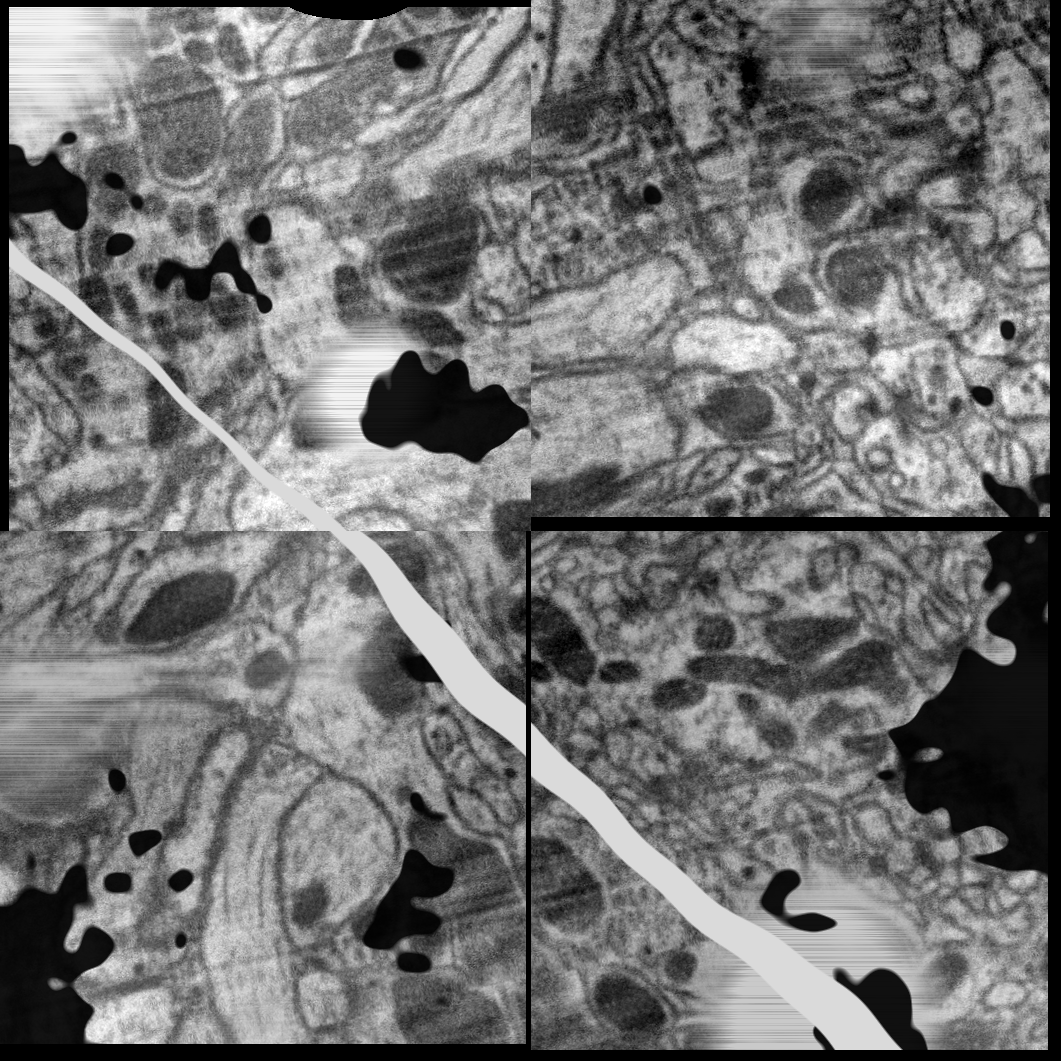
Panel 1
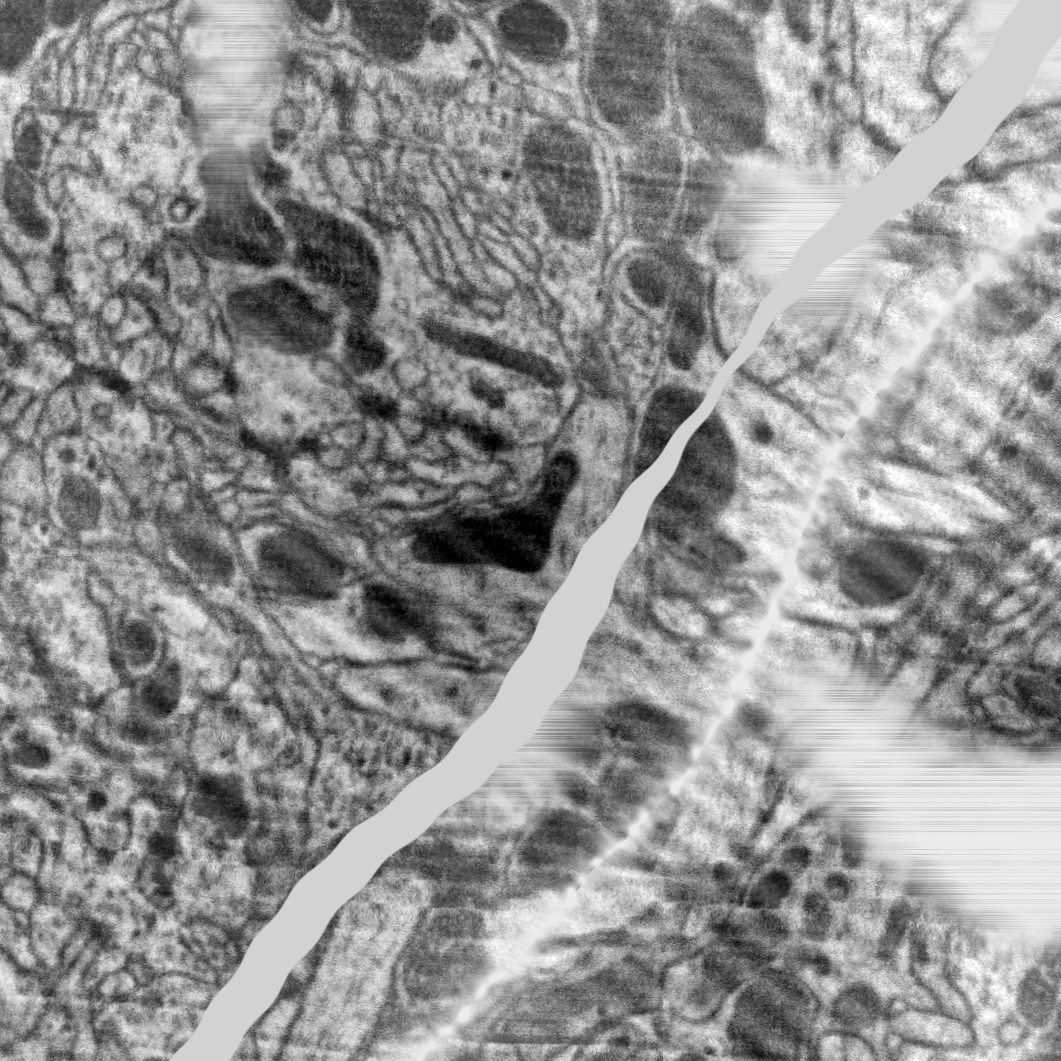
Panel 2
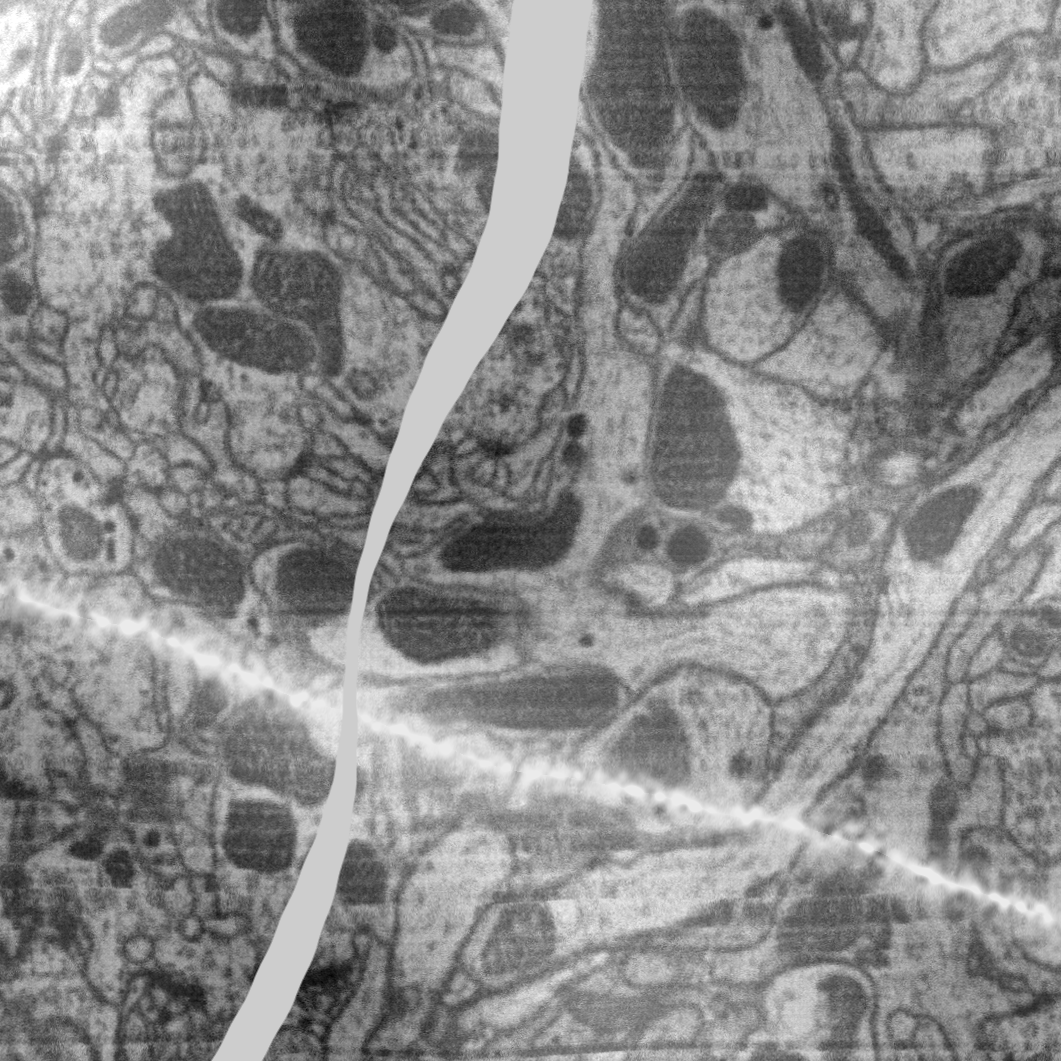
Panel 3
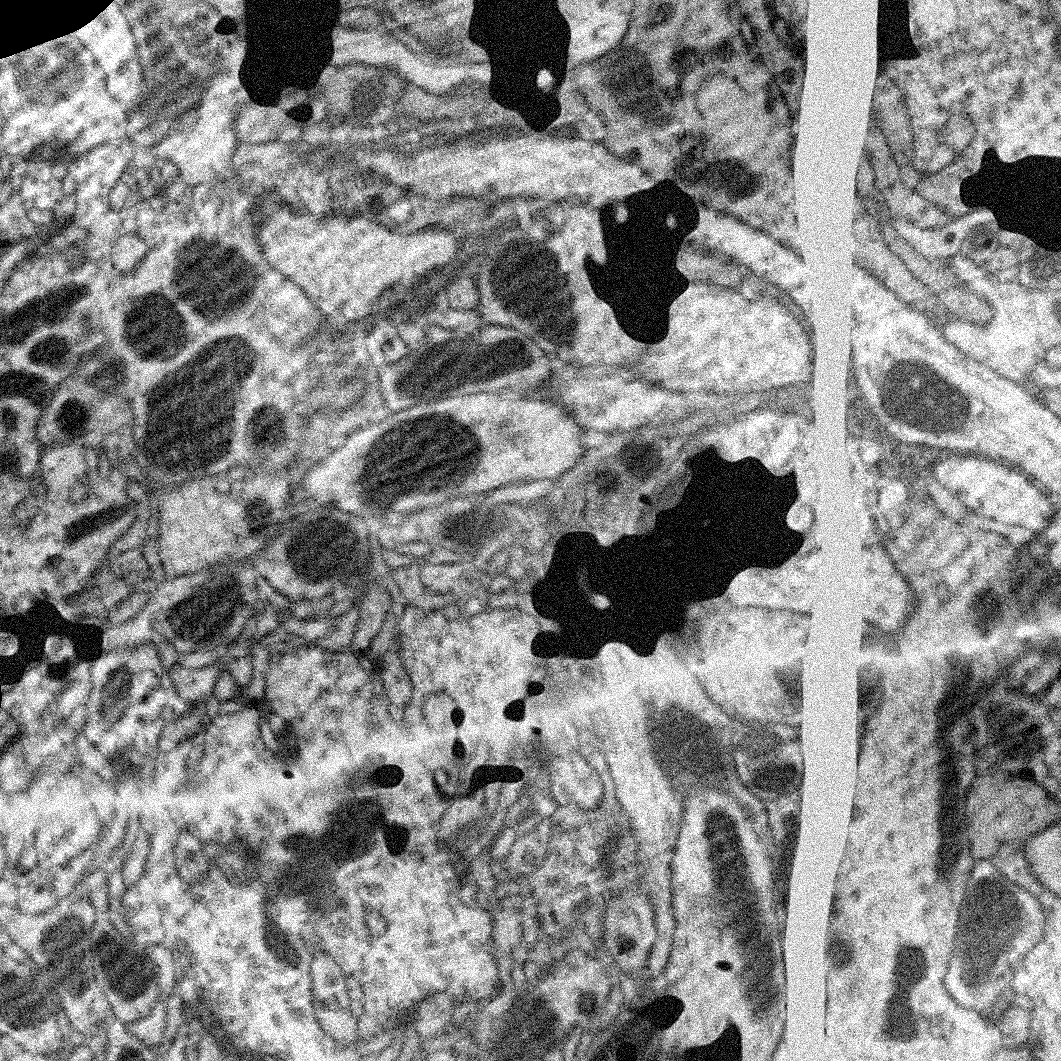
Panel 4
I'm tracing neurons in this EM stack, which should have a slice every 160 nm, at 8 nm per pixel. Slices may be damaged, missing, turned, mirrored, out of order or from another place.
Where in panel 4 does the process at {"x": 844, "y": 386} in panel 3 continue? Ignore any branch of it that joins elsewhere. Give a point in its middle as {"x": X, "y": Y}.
{"x": 868, "y": 584}

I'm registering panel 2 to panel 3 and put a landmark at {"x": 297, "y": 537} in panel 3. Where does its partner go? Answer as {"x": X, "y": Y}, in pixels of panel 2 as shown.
{"x": 296, "y": 521}

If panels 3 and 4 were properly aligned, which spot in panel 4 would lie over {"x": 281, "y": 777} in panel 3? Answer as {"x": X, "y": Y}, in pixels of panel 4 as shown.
{"x": 197, "y": 383}

